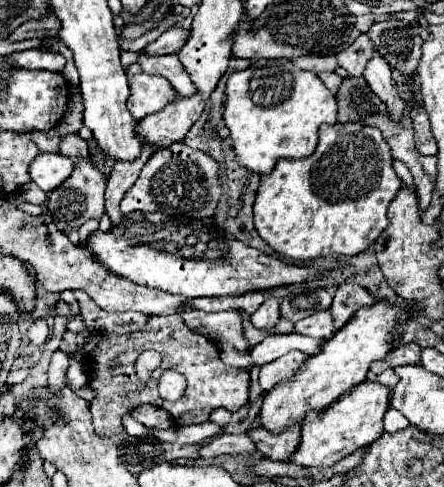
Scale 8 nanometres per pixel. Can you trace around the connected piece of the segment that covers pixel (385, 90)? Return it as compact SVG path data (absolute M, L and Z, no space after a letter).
M374 55L364 71L364 79L368 83L368 87L382 99L382 103L386 105L388 109L388 115L400 123L404 119L404 111L406 111L406 105L404 101L400 101L400 93L390 77L390 67L386 65L384 57L380 55Z

